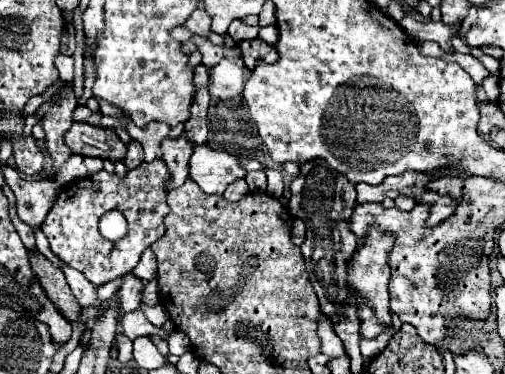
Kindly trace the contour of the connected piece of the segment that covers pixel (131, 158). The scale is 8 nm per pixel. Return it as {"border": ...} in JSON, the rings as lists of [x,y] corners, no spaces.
{"border":[[[132,140],[128,144],[128,154],[126,154],[126,160],[124,160],[126,170],[132,170],[132,168],[140,166],[142,162],[144,162],[144,150],[142,150],[142,146],[136,140]]]}

